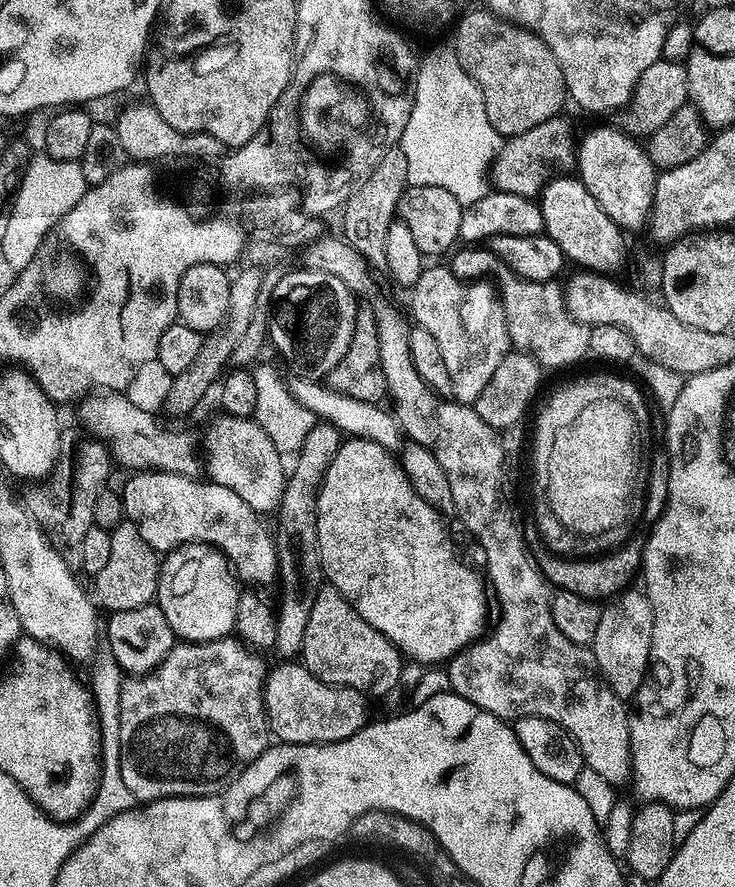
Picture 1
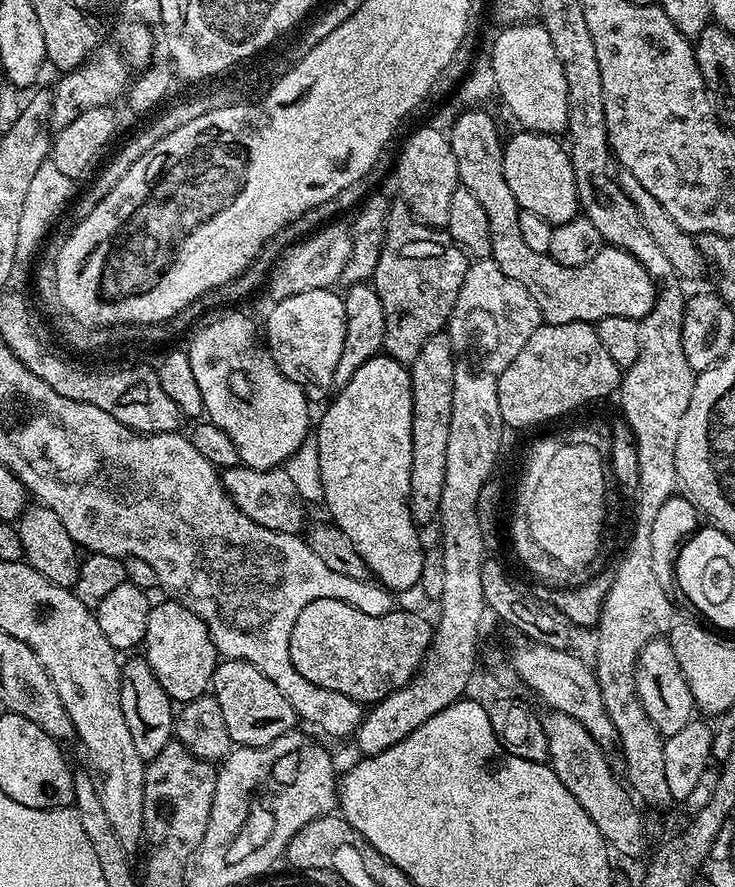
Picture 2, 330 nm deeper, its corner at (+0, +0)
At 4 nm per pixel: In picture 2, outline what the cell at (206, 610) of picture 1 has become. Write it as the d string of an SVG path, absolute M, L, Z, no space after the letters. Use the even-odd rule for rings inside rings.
M168 599L172 600L166 601L165 604L153 603L150 618L146 622L143 647L148 648L147 662L168 696L173 702L186 705L209 691L212 676L216 672L218 653L209 625L204 625L203 618L199 616L201 613L179 599Z

